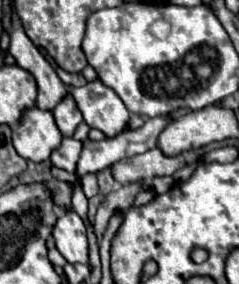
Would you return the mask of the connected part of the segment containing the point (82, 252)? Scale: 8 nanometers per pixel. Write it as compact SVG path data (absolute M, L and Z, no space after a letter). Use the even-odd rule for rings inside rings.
M68 210L52 228L52 238L58 252L68 262L88 264L88 238L86 238L86 224L76 214L76 210Z

